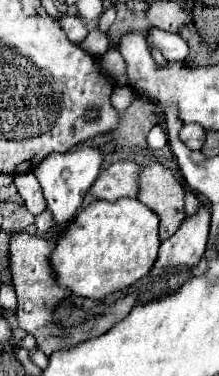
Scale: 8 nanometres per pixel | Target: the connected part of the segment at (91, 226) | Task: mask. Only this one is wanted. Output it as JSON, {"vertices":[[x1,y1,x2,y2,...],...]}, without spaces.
{"vertices":[[125,197,113,203,93,201,57,237,57,247,51,253,51,267,59,287,79,297,101,299,133,285,145,277,157,261,161,245,157,229,159,217,137,199]]}

